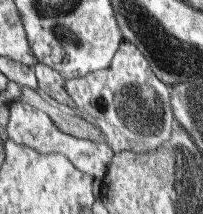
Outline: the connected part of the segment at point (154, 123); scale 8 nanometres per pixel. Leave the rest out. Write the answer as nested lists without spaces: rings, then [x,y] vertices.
[[[123,40],[107,69],[64,81],[68,96],[79,109],[93,117],[93,123],[107,135],[114,153],[127,150],[143,154],[159,149],[172,136],[175,123],[170,87],[148,65],[147,59],[130,41]]]

